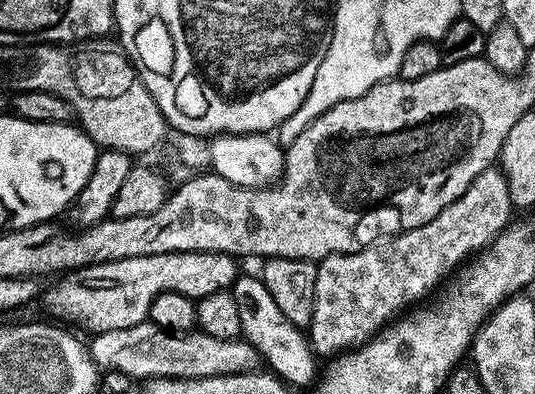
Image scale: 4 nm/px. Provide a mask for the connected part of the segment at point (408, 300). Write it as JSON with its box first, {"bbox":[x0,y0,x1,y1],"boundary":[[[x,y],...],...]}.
{"bbox":[309,169,513,357],"boundary":[[[488,169],[481,172],[477,181],[473,181],[473,185],[469,185],[469,189],[465,189],[465,193],[461,193],[453,205],[437,213],[433,221],[417,229],[409,229],[403,235],[393,235],[374,243],[372,247],[354,251],[352,255],[330,255],[318,260],[317,281],[313,289],[313,317],[309,328],[311,350],[319,357],[339,357],[345,349],[362,347],[368,339],[374,339],[396,317],[422,304],[422,299],[450,271],[458,272],[472,256],[484,250],[499,234],[507,230],[513,219],[511,211],[513,212],[513,204],[509,197],[507,178],[502,170]]]}

